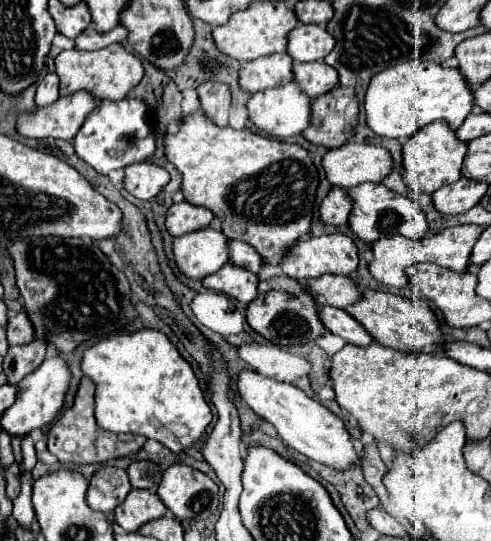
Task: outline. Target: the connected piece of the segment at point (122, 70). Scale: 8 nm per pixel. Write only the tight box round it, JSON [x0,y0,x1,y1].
[55,44,143,102]

